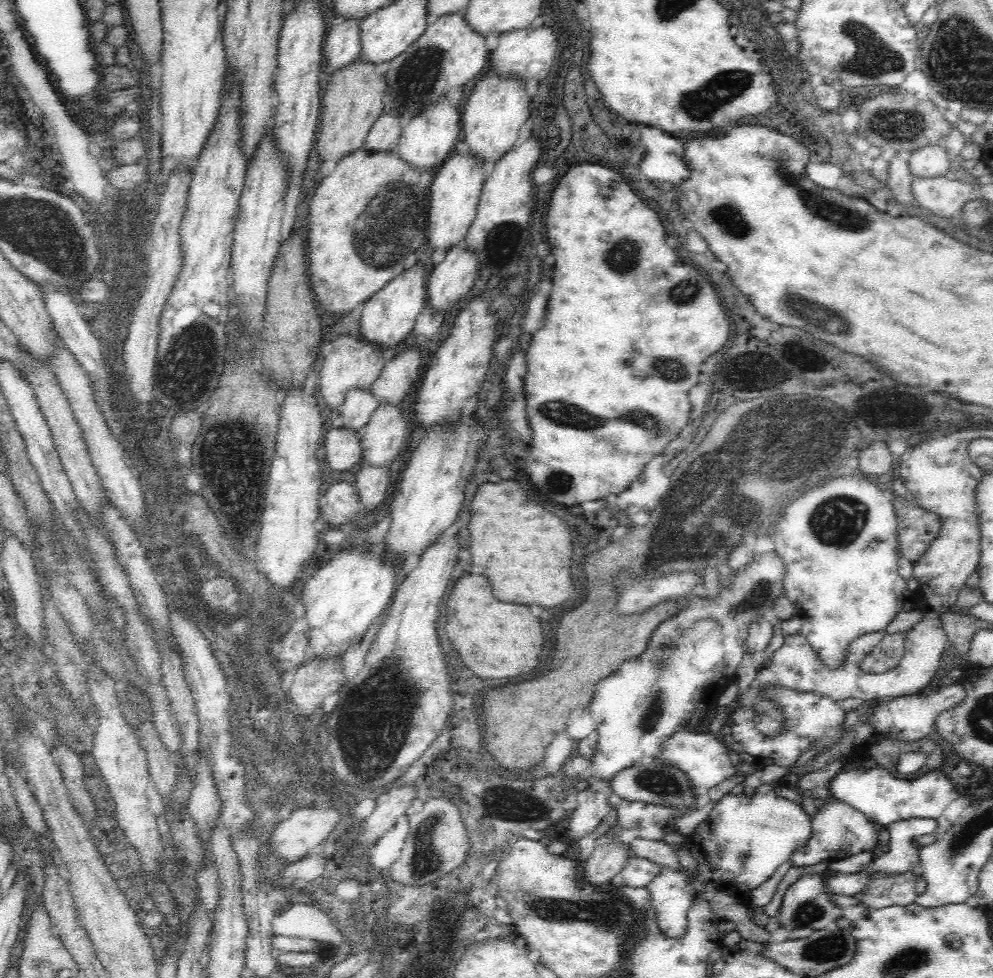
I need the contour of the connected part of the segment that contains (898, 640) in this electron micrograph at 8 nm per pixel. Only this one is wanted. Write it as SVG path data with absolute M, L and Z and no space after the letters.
M906 630L885 634L860 661L866 674L883 673L896 668L905 652Z

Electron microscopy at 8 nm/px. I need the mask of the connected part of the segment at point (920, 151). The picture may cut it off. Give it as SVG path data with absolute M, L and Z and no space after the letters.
M942 144L923 146L911 151L910 174L916 178L944 176L951 160Z

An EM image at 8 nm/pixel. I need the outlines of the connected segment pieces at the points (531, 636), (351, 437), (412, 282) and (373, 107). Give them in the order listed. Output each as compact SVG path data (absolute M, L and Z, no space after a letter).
M466 574L456 580L448 598L446 634L464 666L480 678L512 678L532 670L544 644L542 626L526 606L492 598L490 582L480 574Z
M334 428L325 434L324 470L346 472L361 461L359 437L348 429Z
M414 264L376 292L368 302L364 303L361 312L358 322L361 340L377 346L385 353L404 344L406 337L412 333L416 315L425 311L426 285L424 267Z
M358 60L348 68L336 72L332 80L323 84L324 97L320 108L320 132L316 138L316 152L320 164L332 162L340 164L346 156L360 150L365 145L372 125L383 112L383 96L387 84L384 77L374 76L376 64L366 64Z

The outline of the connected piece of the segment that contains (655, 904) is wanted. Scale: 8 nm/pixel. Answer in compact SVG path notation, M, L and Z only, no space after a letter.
M687 870L660 872L659 876L645 887L648 890L648 899L650 899L651 910L655 914L657 925L668 938L680 940L688 932L692 898L699 897L690 885L692 877L693 874L688 873Z

